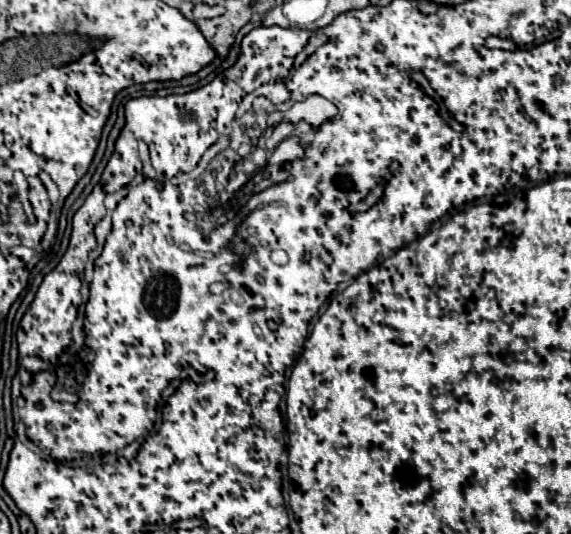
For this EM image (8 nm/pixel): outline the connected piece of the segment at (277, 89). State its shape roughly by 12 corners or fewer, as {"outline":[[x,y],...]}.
{"outline":[[279,83],[264,84],[253,92],[273,104],[291,98],[287,88]]}

